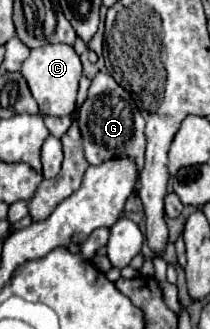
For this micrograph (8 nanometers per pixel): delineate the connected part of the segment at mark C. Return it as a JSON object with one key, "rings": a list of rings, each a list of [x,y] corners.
{"rings":[[[49,43],[39,49],[31,49],[31,55],[23,61],[21,67],[21,75],[29,83],[29,89],[41,107],[41,113],[55,117],[63,117],[73,111],[81,73],[81,59],[67,43]]]}

